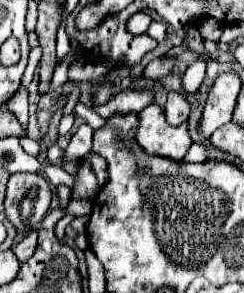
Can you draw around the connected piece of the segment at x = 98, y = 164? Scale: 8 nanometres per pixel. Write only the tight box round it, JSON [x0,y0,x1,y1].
[86,154,108,186]

